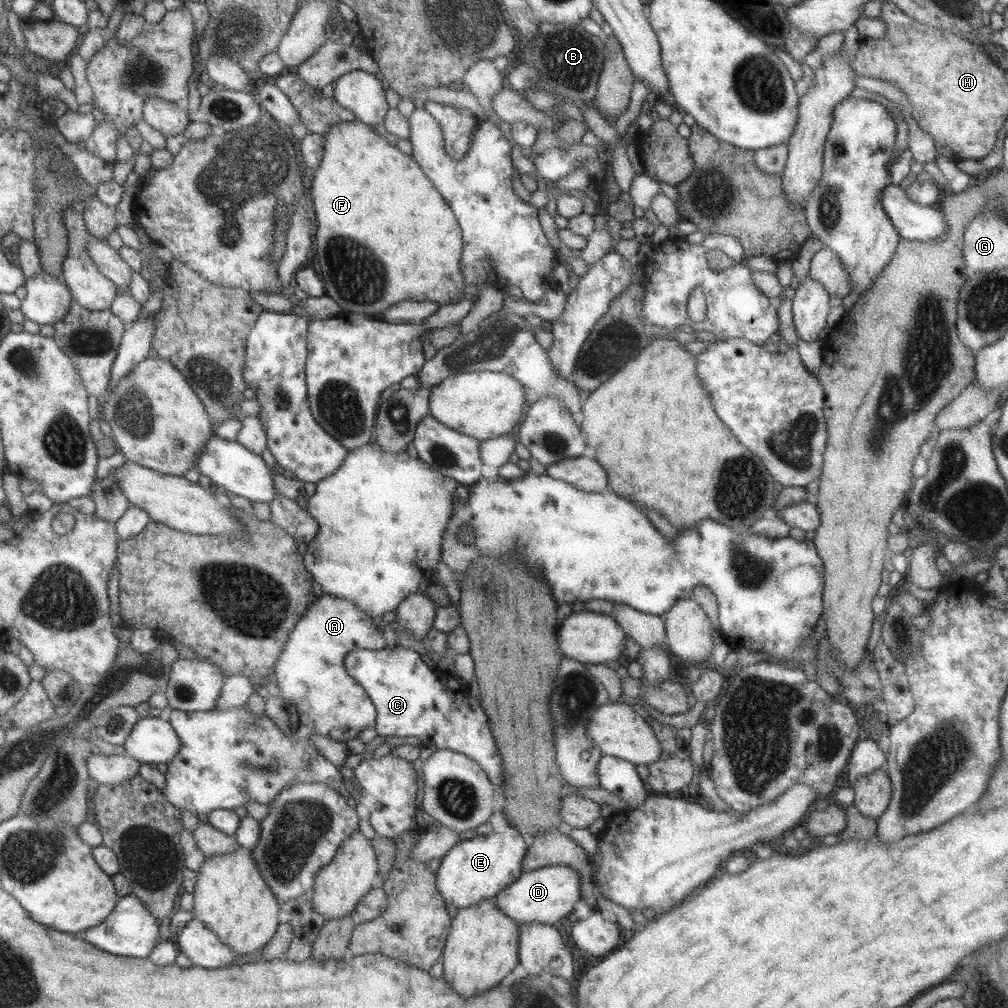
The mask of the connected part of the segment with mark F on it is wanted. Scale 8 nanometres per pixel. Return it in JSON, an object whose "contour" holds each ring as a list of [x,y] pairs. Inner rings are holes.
{"contour":[[[361,121],[340,122],[332,124],[322,134],[322,157],[319,166],[314,170],[310,188],[311,200],[315,210],[315,250],[317,262],[321,266],[321,276],[324,283],[325,295],[339,305],[341,310],[359,312],[359,314],[373,315],[383,313],[392,304],[402,300],[435,301],[438,306],[462,300],[464,298],[463,277],[459,273],[459,260],[462,254],[462,232],[457,224],[452,210],[445,204],[439,191],[430,183],[421,167],[409,156],[401,153],[395,145],[387,140],[386,136],[377,135],[373,128]]]}

